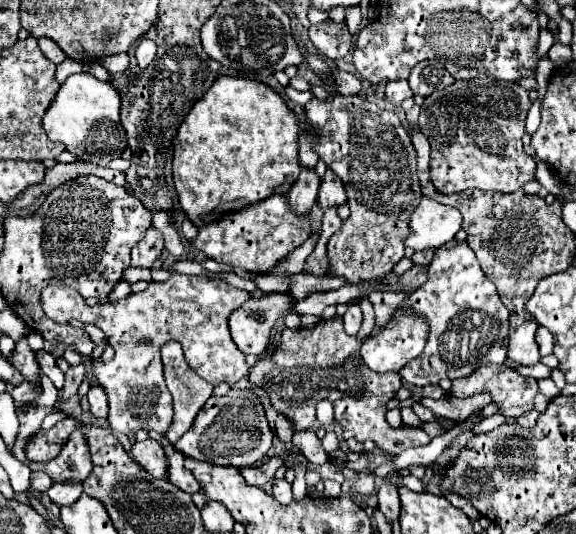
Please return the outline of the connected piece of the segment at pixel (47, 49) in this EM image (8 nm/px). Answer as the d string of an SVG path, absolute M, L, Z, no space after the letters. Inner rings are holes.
M39 37L39 39L37 39L37 45L39 45L41 53L43 53L49 61L53 61L55 65L59 65L59 63L65 59L65 53L59 49L59 45L55 45L55 41L51 41L51 39L47 39L47 37Z

